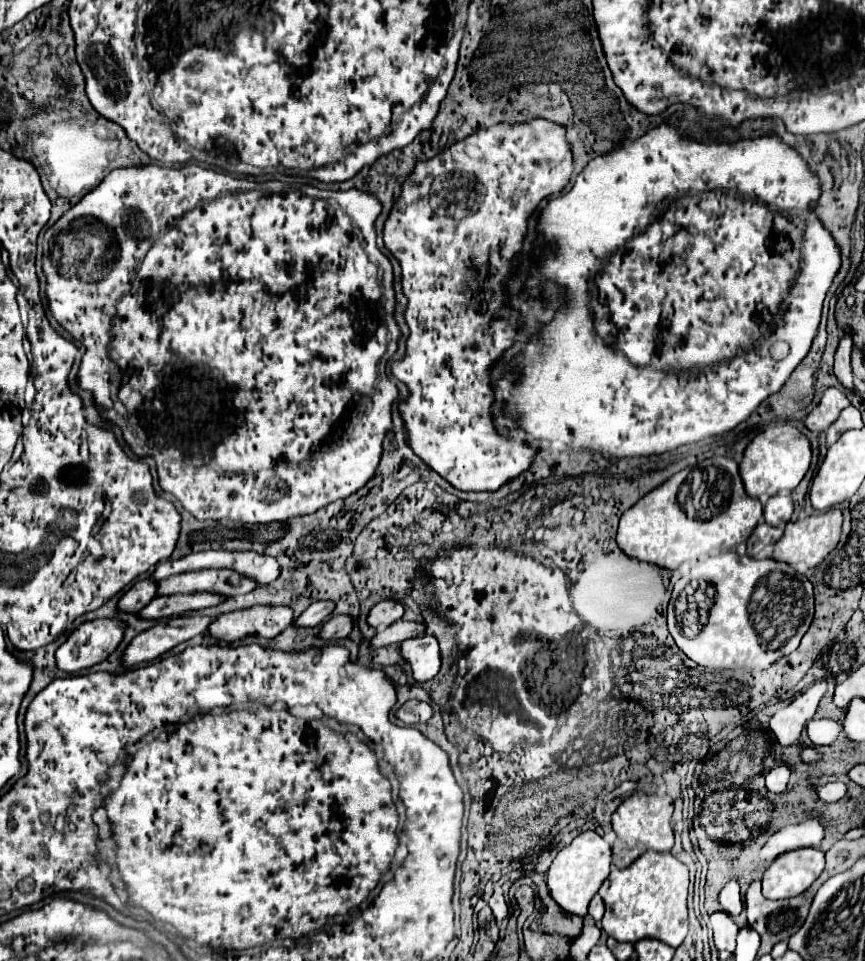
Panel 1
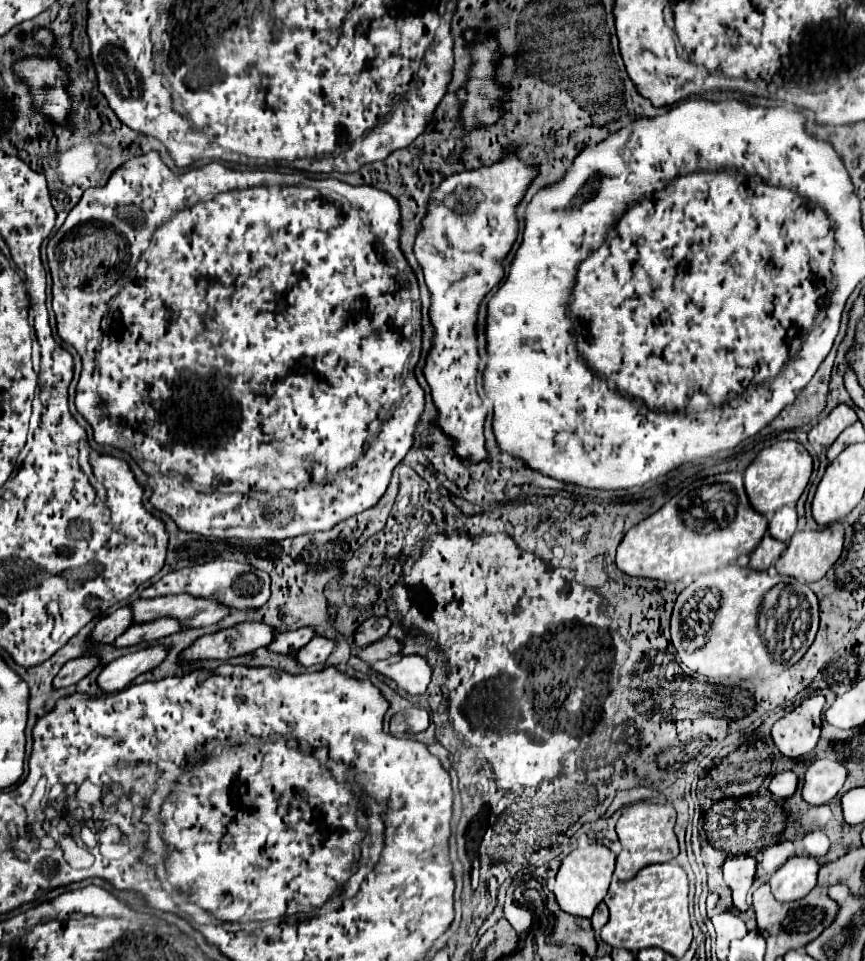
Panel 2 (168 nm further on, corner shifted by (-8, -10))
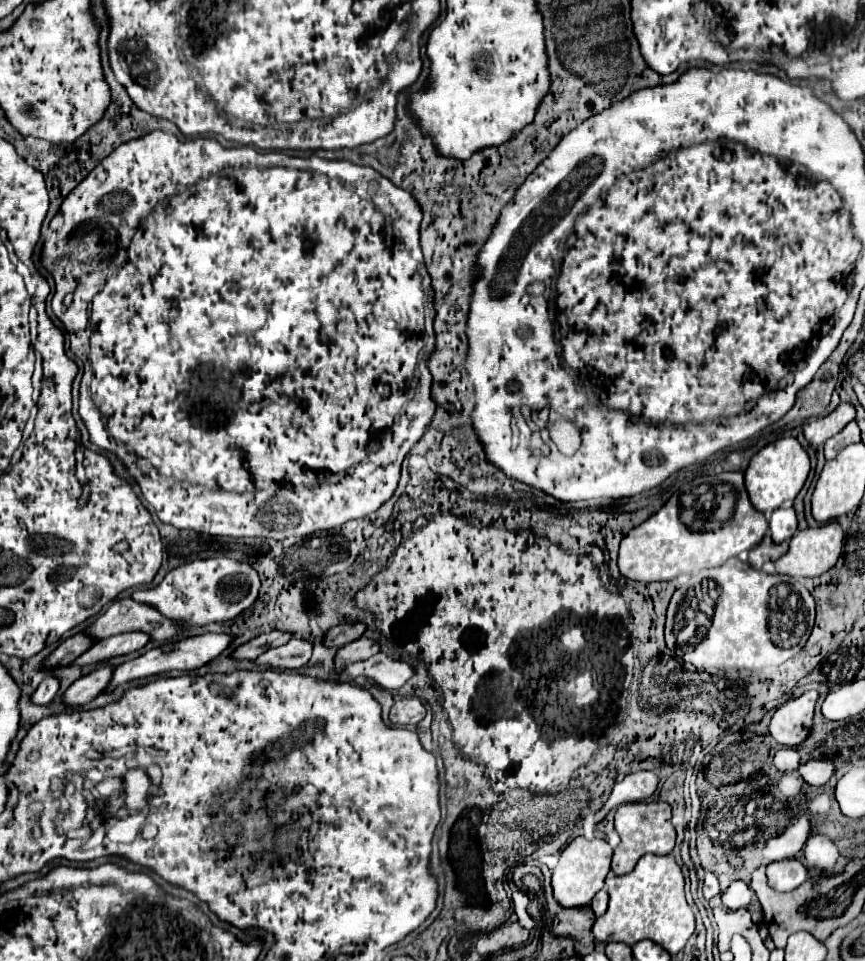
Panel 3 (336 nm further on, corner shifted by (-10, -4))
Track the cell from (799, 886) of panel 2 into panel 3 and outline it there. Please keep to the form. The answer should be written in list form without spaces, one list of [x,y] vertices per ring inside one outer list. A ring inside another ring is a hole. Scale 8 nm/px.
[[[784,859],[766,867],[768,885],[776,891],[794,891],[808,879],[808,869],[800,859]]]

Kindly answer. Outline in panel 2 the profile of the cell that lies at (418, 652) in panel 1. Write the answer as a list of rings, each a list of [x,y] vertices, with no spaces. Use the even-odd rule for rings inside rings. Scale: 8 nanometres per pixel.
[[[392,655],[372,663],[370,669],[396,681],[396,685],[410,695],[422,695],[432,675],[428,661],[420,655]]]

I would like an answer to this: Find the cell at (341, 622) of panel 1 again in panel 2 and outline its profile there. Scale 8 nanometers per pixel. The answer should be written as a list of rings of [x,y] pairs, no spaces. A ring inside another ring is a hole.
[[[314,637],[308,645],[300,647],[296,653],[294,653],[294,659],[304,665],[304,667],[310,667],[310,665],[320,665],[328,659],[328,655],[332,653],[332,649],[336,647],[334,641],[330,639],[324,639],[324,637]]]

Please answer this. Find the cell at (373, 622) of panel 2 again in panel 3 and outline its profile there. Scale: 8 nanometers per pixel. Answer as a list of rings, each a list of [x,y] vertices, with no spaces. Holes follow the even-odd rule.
[[[344,623],[344,625],[338,625],[334,629],[330,629],[324,637],[324,643],[328,647],[342,647],[346,643],[352,643],[356,639],[360,639],[366,631],[366,625],[364,623]]]

